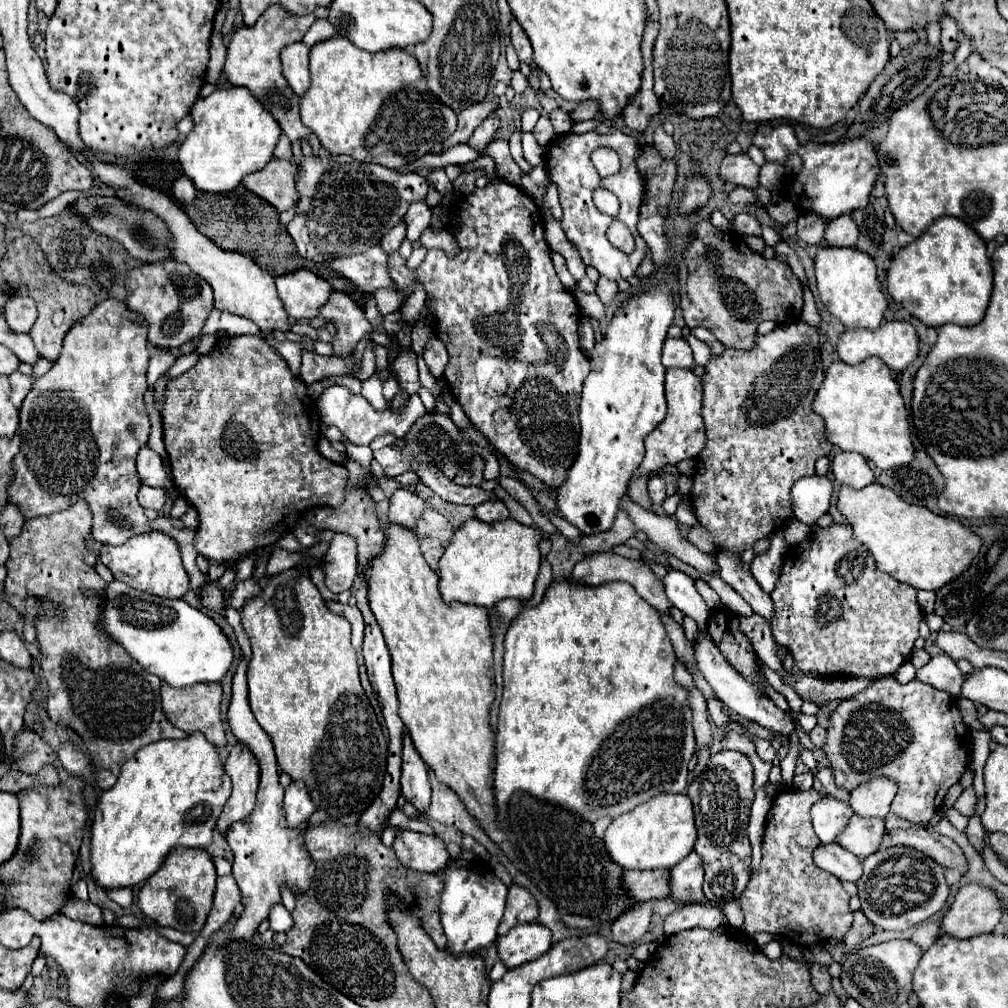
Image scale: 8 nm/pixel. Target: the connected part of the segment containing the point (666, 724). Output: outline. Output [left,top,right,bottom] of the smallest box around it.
[493,580,695,828]

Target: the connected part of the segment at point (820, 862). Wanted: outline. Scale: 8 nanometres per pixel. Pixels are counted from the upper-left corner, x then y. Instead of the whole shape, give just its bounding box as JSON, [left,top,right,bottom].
[813,844,863,882]

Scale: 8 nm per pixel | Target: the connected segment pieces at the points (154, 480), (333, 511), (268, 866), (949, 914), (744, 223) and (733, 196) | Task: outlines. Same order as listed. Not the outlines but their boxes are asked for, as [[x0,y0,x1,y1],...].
[[137,446,167,490],[305,462,383,566],[227,656,315,940],[941,884,1001,940],[735,214,761,236],[729,188,755,204]]

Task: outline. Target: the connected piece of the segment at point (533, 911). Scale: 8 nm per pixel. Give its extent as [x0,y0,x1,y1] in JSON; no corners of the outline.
[499,884,537,936]

